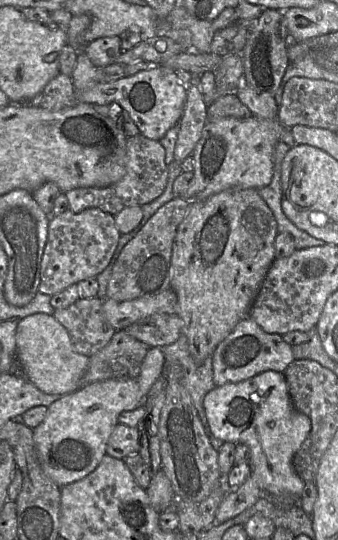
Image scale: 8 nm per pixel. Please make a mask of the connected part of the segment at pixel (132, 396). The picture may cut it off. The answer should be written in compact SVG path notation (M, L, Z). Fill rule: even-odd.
M133 378L95 382L62 395L48 407L45 419L33 429L35 448L44 473L59 487L91 473L106 454L107 442L118 424L119 414L143 406L145 397L138 379Z

